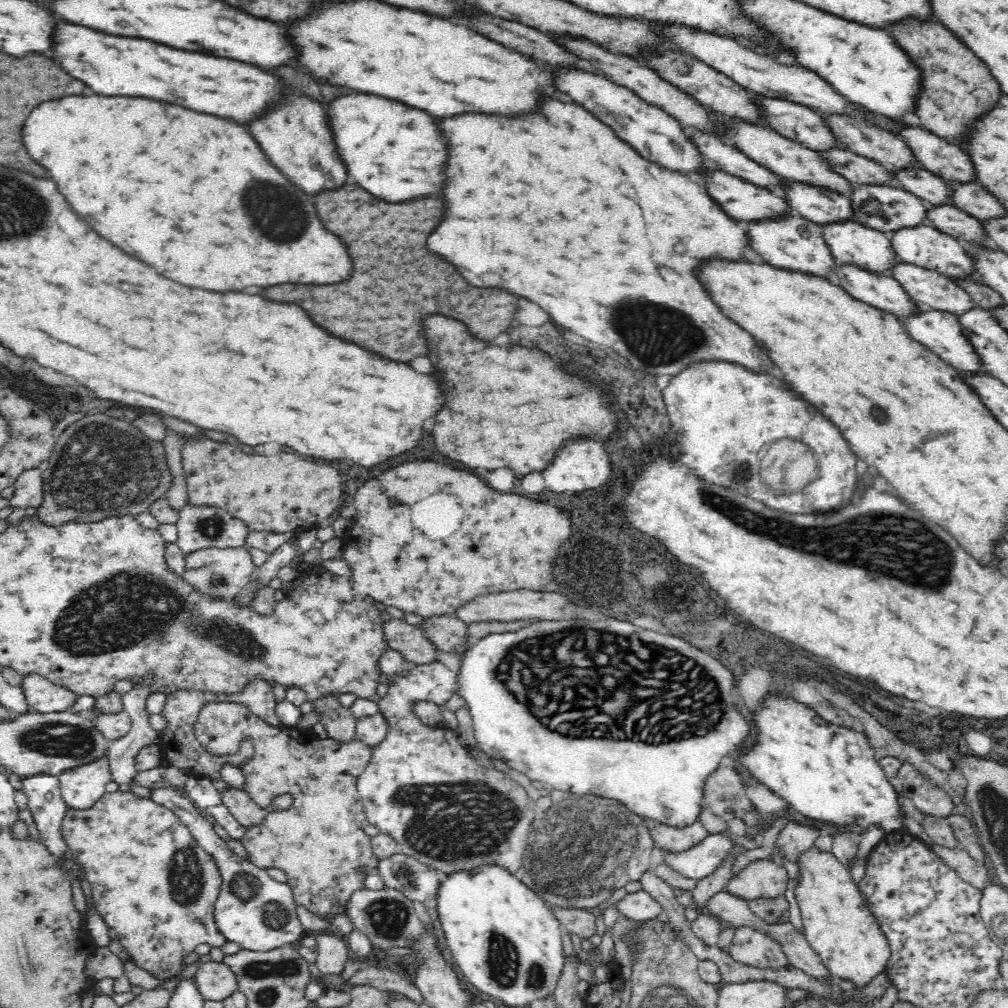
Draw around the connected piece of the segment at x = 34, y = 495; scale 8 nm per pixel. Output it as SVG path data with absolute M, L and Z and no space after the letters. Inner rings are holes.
M41 468L25 470L12 485L14 485L14 494L12 494L12 498L6 499L8 509L26 509L30 506L36 508L42 502Z

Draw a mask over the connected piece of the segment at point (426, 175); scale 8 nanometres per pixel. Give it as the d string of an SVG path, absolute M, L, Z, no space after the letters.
M366 94L334 98L328 104L326 116L336 146L336 154L342 160L348 178L352 178L354 184L374 194L376 198L386 202L408 200L410 196L434 194L434 188L442 184L442 180L438 180L438 160L442 160L442 144L438 144L438 132L434 132L434 124L430 124L430 120L434 120L432 116L426 116L416 108L408 108L406 104Z

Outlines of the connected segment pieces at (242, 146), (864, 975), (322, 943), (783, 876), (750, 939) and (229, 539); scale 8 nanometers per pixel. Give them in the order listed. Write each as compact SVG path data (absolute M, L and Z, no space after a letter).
M64 96L64 102L42 102L38 104L22 126L22 146L26 146L28 154L44 168L52 172L52 178L58 182L60 194L72 206L72 210L84 218L102 238L116 244L130 256L154 266L162 276L172 278L180 284L190 284L196 288L210 290L242 290L246 286L270 286L280 282L302 282L302 284L326 284L330 280L338 280L338 276L346 276L346 268L350 268L350 260L346 260L346 248L338 244L338 238L326 228L322 228L320 220L314 216L314 206L310 204L310 196L294 186L280 170L276 170L258 144L250 140L250 134L240 124L220 118L214 114L200 114L182 106L146 100L146 98L126 98L126 96Z
M813 845L795 853L794 862L798 865L794 896L800 908L803 935L828 972L840 980L849 979L857 986L866 984L876 972L885 970L890 949L878 921L860 897L850 868L832 851L825 852Z
M330 931L310 932L316 940L316 962L320 972L340 973L351 955L347 942L341 934Z
M759 859L746 864L723 885L723 890L739 899L776 898L786 890L787 872L774 860Z
M736 927L729 953L752 966L786 966L786 955L774 941L748 927Z
M184 507L178 514L175 522L177 528L176 545L184 556L204 548L226 548L228 546L245 546L244 534L248 530L242 526L242 522L232 517L228 512L218 507L194 508Z

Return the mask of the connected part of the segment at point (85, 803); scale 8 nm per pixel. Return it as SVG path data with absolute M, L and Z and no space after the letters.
M104 748L96 757L58 772L59 789L67 806L90 808L111 781L109 749Z

